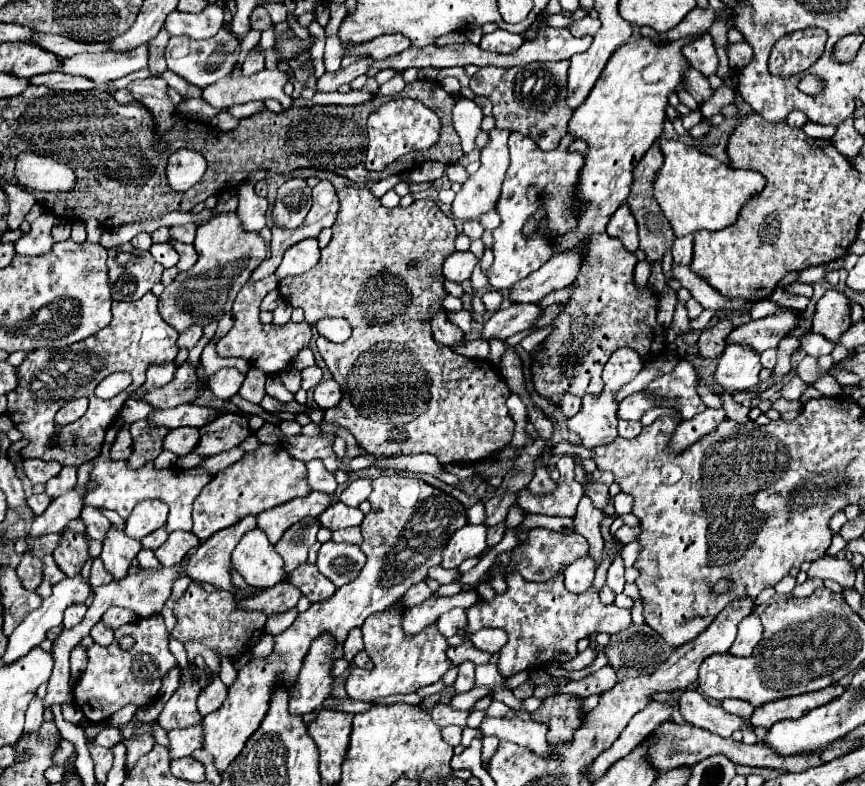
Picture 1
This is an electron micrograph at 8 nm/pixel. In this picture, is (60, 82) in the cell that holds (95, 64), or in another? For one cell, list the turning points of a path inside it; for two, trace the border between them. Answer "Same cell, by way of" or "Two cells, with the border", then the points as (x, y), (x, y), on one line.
Two cells, with the border (59, 70), (60, 72), (62, 72), (62, 74), (65, 75), (81, 76), (82, 78), (90, 79), (90, 82), (93, 82), (95, 87)

